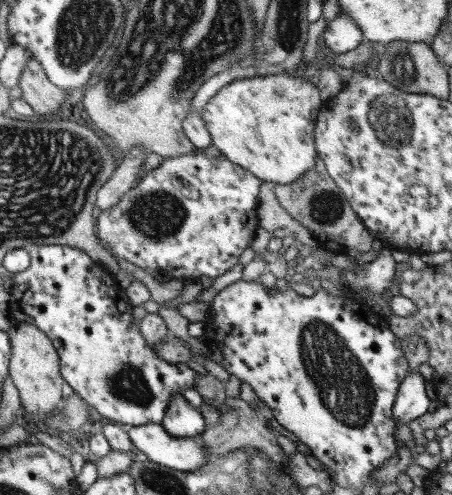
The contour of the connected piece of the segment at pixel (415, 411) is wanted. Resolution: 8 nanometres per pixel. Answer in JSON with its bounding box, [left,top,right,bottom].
[391,372,431,424]

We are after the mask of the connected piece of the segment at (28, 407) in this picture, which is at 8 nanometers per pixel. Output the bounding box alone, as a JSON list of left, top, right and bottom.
[10,324,65,414]

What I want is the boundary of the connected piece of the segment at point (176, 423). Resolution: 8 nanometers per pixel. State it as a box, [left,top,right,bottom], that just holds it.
[163,393,206,438]

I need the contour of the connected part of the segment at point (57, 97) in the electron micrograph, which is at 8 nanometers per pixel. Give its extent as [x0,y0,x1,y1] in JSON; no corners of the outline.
[19,59,68,114]

